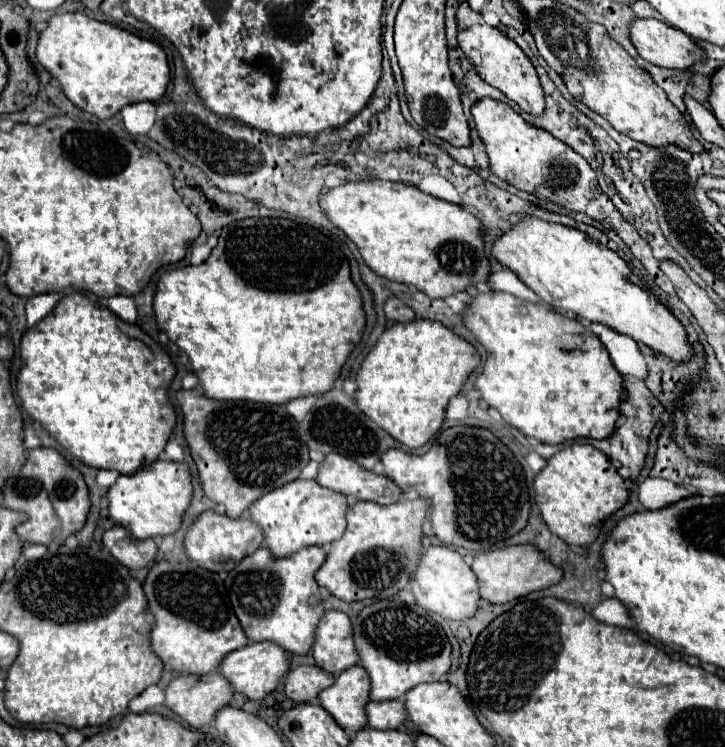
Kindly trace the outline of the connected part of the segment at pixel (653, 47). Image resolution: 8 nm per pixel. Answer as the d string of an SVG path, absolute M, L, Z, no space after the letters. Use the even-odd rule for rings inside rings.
M634 18L630 22L630 40L638 54L666 68L690 68L704 54L688 34L660 20Z

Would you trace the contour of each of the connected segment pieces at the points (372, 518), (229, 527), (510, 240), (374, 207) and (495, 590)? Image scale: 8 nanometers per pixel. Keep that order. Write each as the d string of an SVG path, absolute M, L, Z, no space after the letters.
M400 500L390 506L378 506L374 502L356 502L346 510L346 532L340 540L330 544L328 556L322 568L314 574L318 586L328 588L332 596L352 602L366 598L390 598L402 588L406 588L406 580L414 570L414 560L418 560L418 552L422 550L422 522L428 516L426 500Z
M214 510L202 512L184 536L184 550L188 558L196 562L200 568L206 568L212 572L230 572L242 562L242 558L256 552L260 544L262 544L262 532L258 532L258 526L252 520L248 518L232 520Z
M522 214L518 222L512 222L506 230L502 230L490 252L554 310L568 310L584 320L606 324L668 356L670 360L690 356L686 332L670 310L664 308L654 294L642 288L640 278L616 252L586 236L578 228Z
M362 180L362 182L346 182L324 192L318 200L322 214L340 228L356 246L366 266L392 282L400 282L406 286L414 286L430 298L446 298L468 286L476 286L486 282L490 276L490 266L484 254L480 220L458 204L428 196L414 186L406 186L402 182L388 180Z
M508 546L492 552L482 552L472 560L472 572L478 578L480 596L492 604L504 604L514 598L526 596L530 592L548 588L550 584L558 584L562 578L562 570L552 566L552 580L550 580L550 562L540 558L538 548L526 546Z

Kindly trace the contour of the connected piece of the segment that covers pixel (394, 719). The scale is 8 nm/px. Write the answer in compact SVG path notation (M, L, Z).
M402 700L366 704L366 720L370 728L376 728L376 730L398 728L404 722L404 718L406 718L406 710Z

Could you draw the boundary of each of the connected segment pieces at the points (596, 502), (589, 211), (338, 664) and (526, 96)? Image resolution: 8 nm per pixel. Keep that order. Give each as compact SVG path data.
M572 444L546 460L546 466L534 478L536 506L552 534L570 546L588 546L606 516L616 512L628 500L622 476L610 458L588 444Z
M484 98L472 106L472 116L476 122L478 136L486 144L492 174L496 174L504 182L516 186L518 190L524 190L538 198L560 204L566 210L584 212L586 216L600 222L606 230L614 230L626 242L630 252L644 264L644 268L654 278L654 282L666 294L676 294L672 282L658 268L658 260L654 258L648 242L644 238L640 238L640 234L632 228L632 224L628 224L622 218L622 214L614 208L610 198L600 190L594 170L580 154L576 154L572 148L568 148L564 142L550 136L548 132L542 132L540 128L534 128L532 124L528 124L520 114L516 114L504 102Z
M324 612L316 628L312 654L316 666L334 676L358 662L358 654L354 652L354 640L350 636L350 618L344 612Z
M462 2L456 14L458 20L458 42L460 48L466 52L468 60L474 64L478 76L488 82L490 86L498 88L502 94L506 94L512 102L516 102L524 112L532 116L542 116L546 102L544 102L544 88L538 80L538 74L530 62L530 58L518 48L514 40L510 40L506 34L502 34L498 28L488 26L482 20L482 14L474 12L468 2Z

